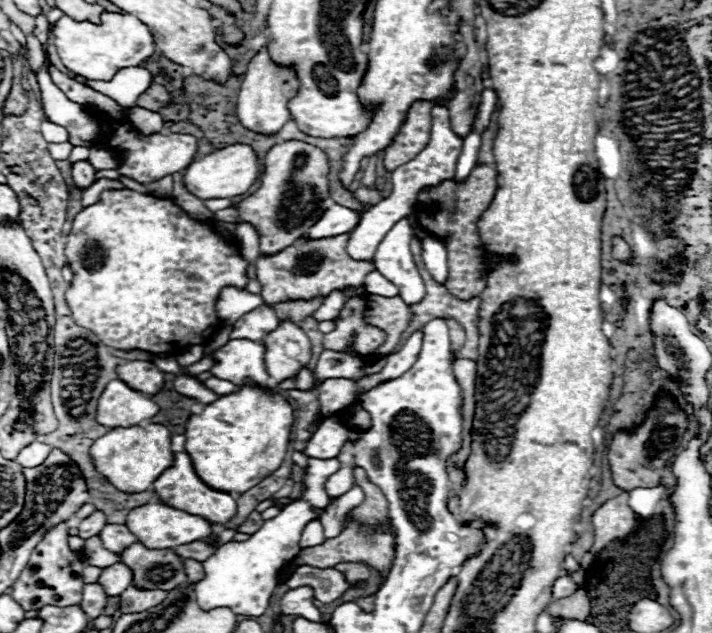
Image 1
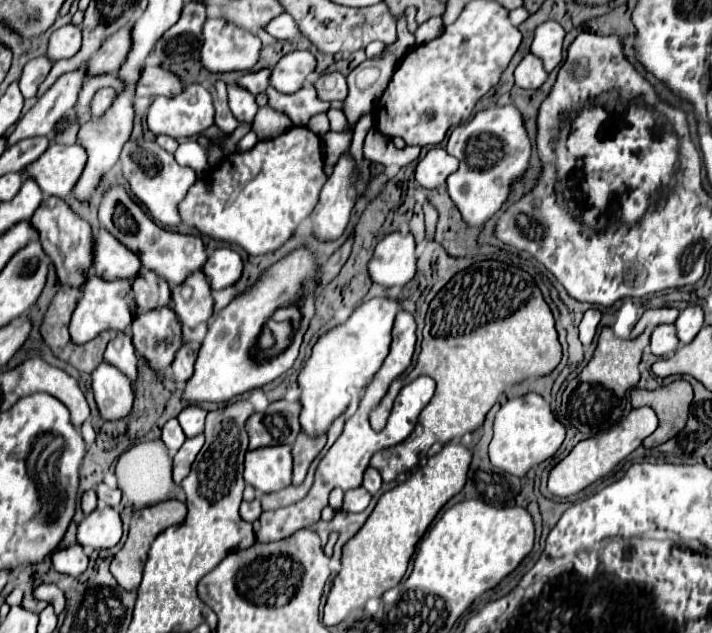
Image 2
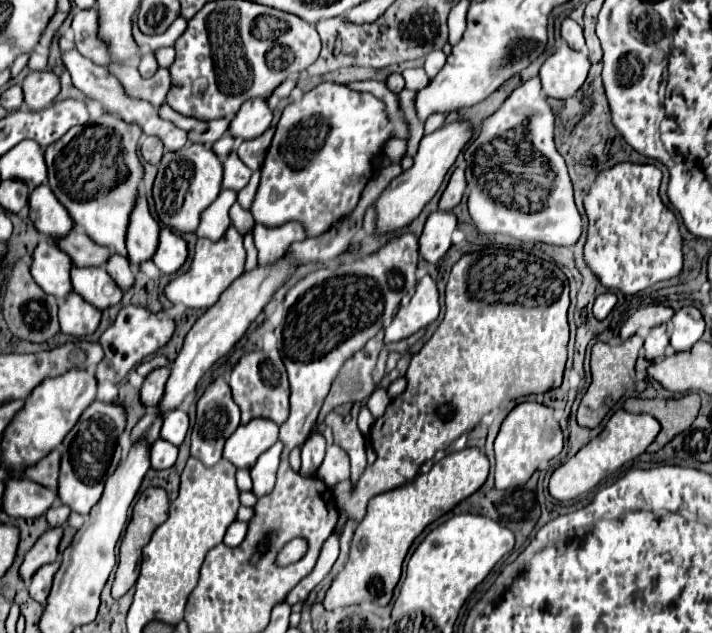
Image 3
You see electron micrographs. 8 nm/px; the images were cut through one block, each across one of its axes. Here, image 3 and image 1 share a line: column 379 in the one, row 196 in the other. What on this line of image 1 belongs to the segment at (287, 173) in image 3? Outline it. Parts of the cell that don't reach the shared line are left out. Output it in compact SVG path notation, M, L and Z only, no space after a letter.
M128 188L104 190L96 204L76 214L72 230L66 236L66 260L74 272L66 300L76 324L92 330L104 344L118 350L142 348L160 354L206 344L222 324L216 316L220 290L226 286L244 290L248 286L248 260L242 258L236 240L224 238L212 224L202 224L202 220L186 216L168 198L156 198Z

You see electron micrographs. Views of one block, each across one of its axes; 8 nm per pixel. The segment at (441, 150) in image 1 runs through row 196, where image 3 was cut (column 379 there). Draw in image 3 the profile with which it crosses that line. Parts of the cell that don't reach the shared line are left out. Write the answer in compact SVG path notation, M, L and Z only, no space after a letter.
M374 390L372 396L368 398L366 406L368 406L368 410L372 412L374 418L380 418L384 414L384 410L386 410L388 404L390 404L390 398L388 398L386 390Z

